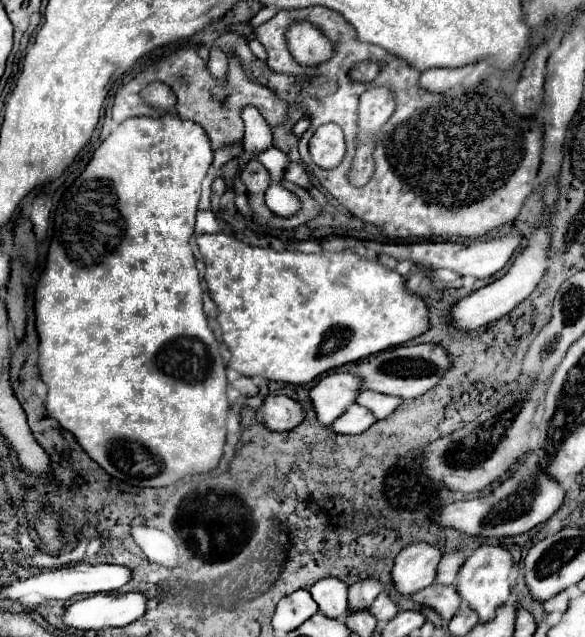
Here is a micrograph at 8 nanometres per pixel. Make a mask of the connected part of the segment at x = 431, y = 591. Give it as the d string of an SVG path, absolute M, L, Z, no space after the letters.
M429 585L427 589L421 589L417 593L413 593L411 597L413 601L433 607L445 621L449 621L449 617L453 617L453 613L457 613L457 609L461 607L461 597L457 595L455 585Z

